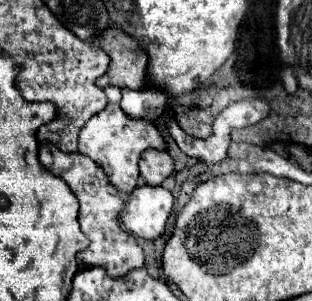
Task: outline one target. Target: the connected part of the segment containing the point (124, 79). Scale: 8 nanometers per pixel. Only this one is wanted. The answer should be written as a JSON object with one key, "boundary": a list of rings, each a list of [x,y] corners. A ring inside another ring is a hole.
{"boundary":[[[106,28],[94,42],[110,56],[110,66],[104,76],[96,80],[96,86],[120,86],[120,88],[144,88],[144,68],[146,52],[140,44],[118,28]]]}

